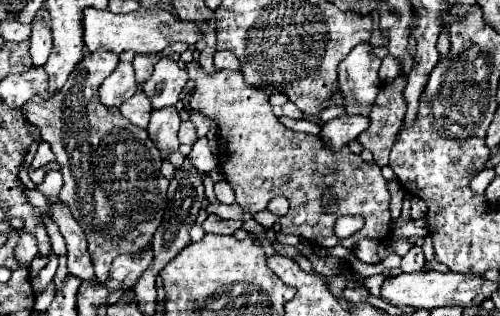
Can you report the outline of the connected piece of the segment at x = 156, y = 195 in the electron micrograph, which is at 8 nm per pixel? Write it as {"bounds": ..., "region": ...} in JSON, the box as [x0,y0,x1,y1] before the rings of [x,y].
{"bounds":[20,51,168,283],"region":[[[94,51],[74,67],[68,83],[58,95],[48,101],[36,95],[20,107],[24,115],[40,127],[42,139],[50,143],[50,149],[56,155],[56,163],[60,165],[60,173],[64,177],[60,199],[72,207],[72,215],[76,215],[80,227],[84,227],[88,253],[94,265],[94,283],[104,283],[108,279],[110,263],[116,253],[138,255],[152,249],[152,237],[162,223],[162,213],[168,203],[168,179],[160,173],[162,157],[156,145],[150,141],[148,131],[132,125],[116,107],[104,107],[98,101],[98,87],[104,77],[114,71],[116,65],[118,55],[112,55],[112,51]]]}

